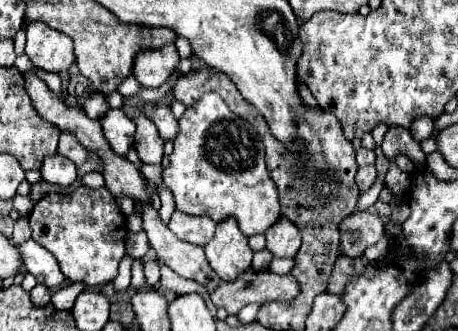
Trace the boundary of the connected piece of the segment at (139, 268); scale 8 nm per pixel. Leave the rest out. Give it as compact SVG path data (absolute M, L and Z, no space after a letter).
M135 260L131 266L131 290L143 290L147 286L145 282L145 274L143 274L143 260Z

